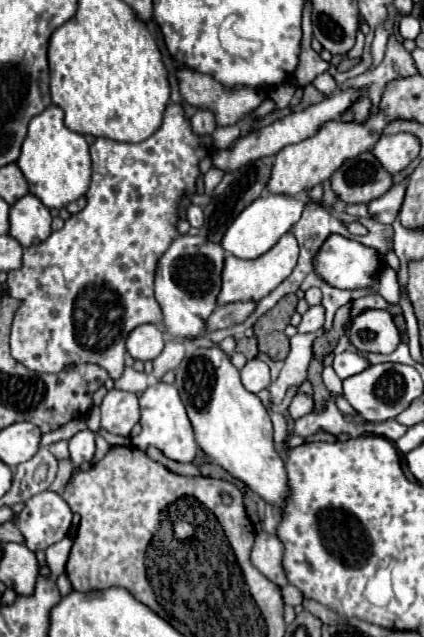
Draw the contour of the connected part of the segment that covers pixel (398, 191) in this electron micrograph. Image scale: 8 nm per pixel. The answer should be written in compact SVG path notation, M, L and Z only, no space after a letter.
M399 182L399 184L393 184L393 188L383 194L379 200L373 200L367 204L367 212L369 216L375 220L375 222L381 222L381 224L391 224L399 210L401 210L401 204L403 204L403 196L405 196L405 182Z

